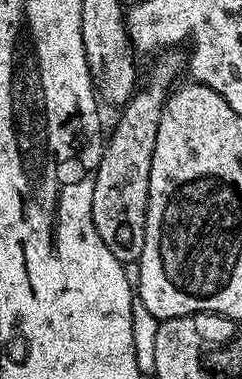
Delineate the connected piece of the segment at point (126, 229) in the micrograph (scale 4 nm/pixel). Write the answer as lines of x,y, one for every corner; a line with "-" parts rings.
169,48
158,58
149,74
149,83
142,85
133,97
120,107
113,131
108,131
103,142
99,168
95,176
95,192
91,200
91,216
99,232
99,240
107,244
111,256
123,264
136,263
143,252
147,200
151,180
151,156
155,156
155,140
159,137
161,109
165,107
167,91
178,81
177,73
186,67
184,53
176,54

